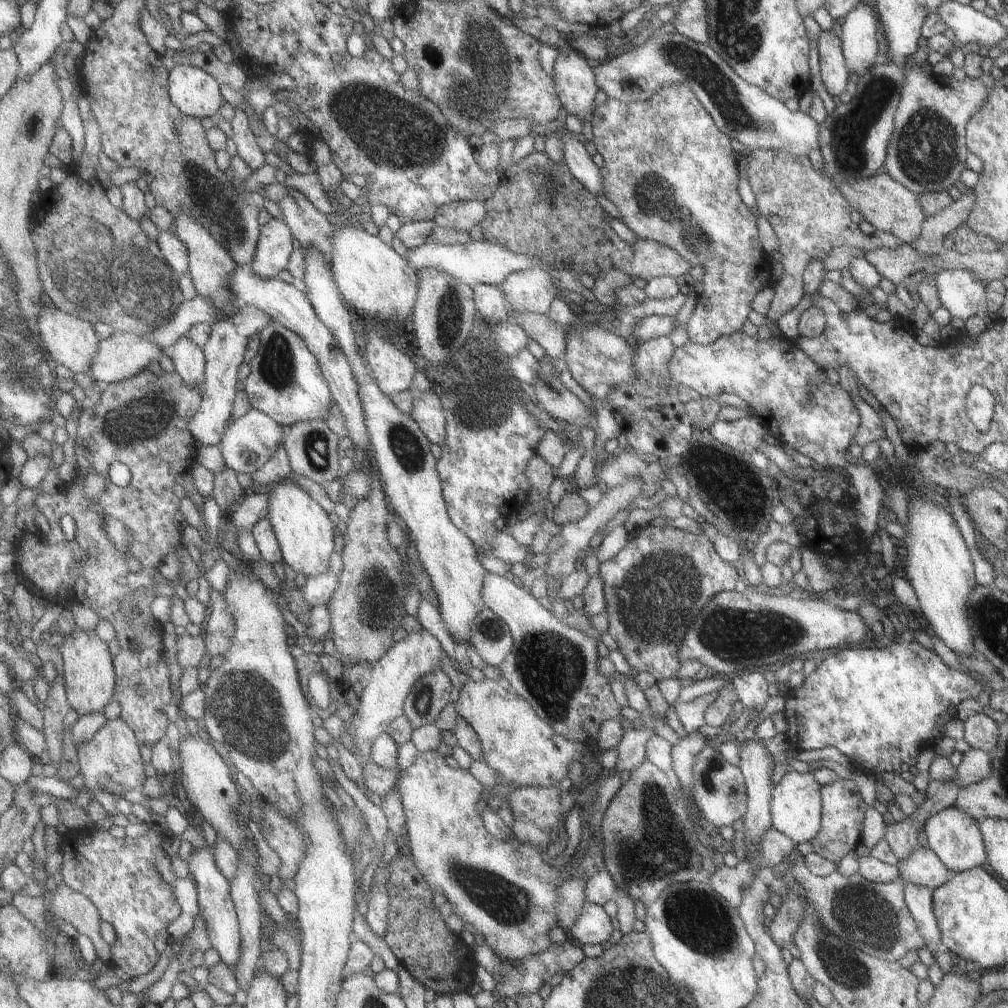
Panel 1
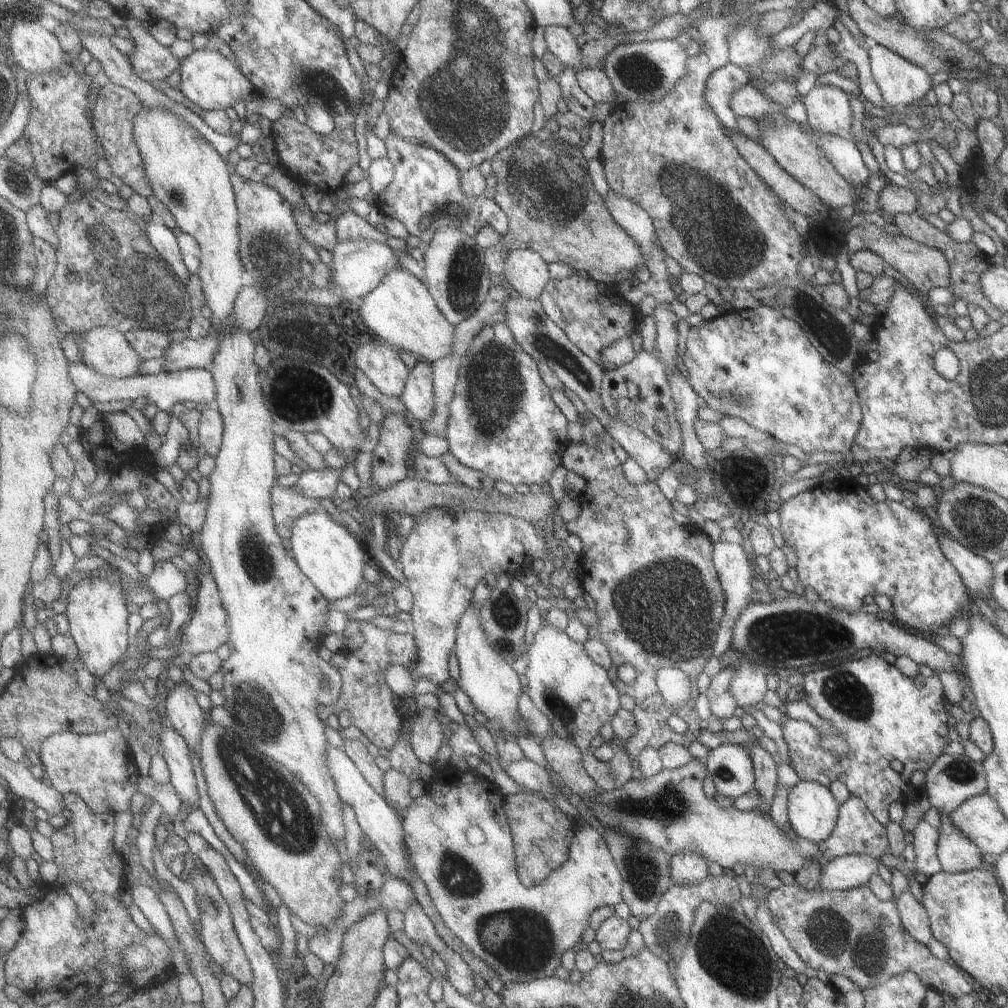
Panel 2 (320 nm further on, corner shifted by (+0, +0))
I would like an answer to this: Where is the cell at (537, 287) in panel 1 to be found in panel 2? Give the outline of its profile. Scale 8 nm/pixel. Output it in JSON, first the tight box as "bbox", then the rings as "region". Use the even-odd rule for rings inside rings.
{"bbox":[502,249,550,299],"region":[[[531,249],[508,253],[502,275],[519,295],[530,299],[537,299],[550,279],[546,262]]]}

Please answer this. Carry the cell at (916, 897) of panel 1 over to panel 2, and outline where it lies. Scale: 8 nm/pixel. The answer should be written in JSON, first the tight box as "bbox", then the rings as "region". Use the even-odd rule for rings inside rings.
{"bbox":[911,819,940,877],"region":[[[921,819],[911,831],[911,836],[914,850],[914,860],[911,862],[913,871],[930,877],[940,870],[939,861],[935,856],[938,828],[930,826],[927,821]]]}

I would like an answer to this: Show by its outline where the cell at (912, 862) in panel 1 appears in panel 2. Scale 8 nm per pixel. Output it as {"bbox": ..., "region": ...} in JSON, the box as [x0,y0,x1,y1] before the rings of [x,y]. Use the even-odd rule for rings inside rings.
{"bbox":[935,815,983,873],"region":[[[947,815],[940,817],[935,856],[941,871],[958,873],[976,869],[983,866],[981,855],[982,852],[948,821]]]}

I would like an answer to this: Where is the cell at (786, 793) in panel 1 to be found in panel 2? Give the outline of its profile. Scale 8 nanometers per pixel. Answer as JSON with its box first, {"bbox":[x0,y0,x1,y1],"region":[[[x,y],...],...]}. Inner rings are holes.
{"bbox":[787,781,839,842],"region":[[[799,781],[787,794],[788,825],[798,837],[821,842],[833,830],[839,805],[827,787]]]}

